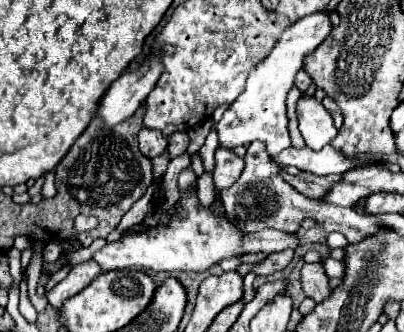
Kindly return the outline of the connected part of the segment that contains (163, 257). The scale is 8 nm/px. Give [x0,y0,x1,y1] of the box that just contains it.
[92,192,300,272]

